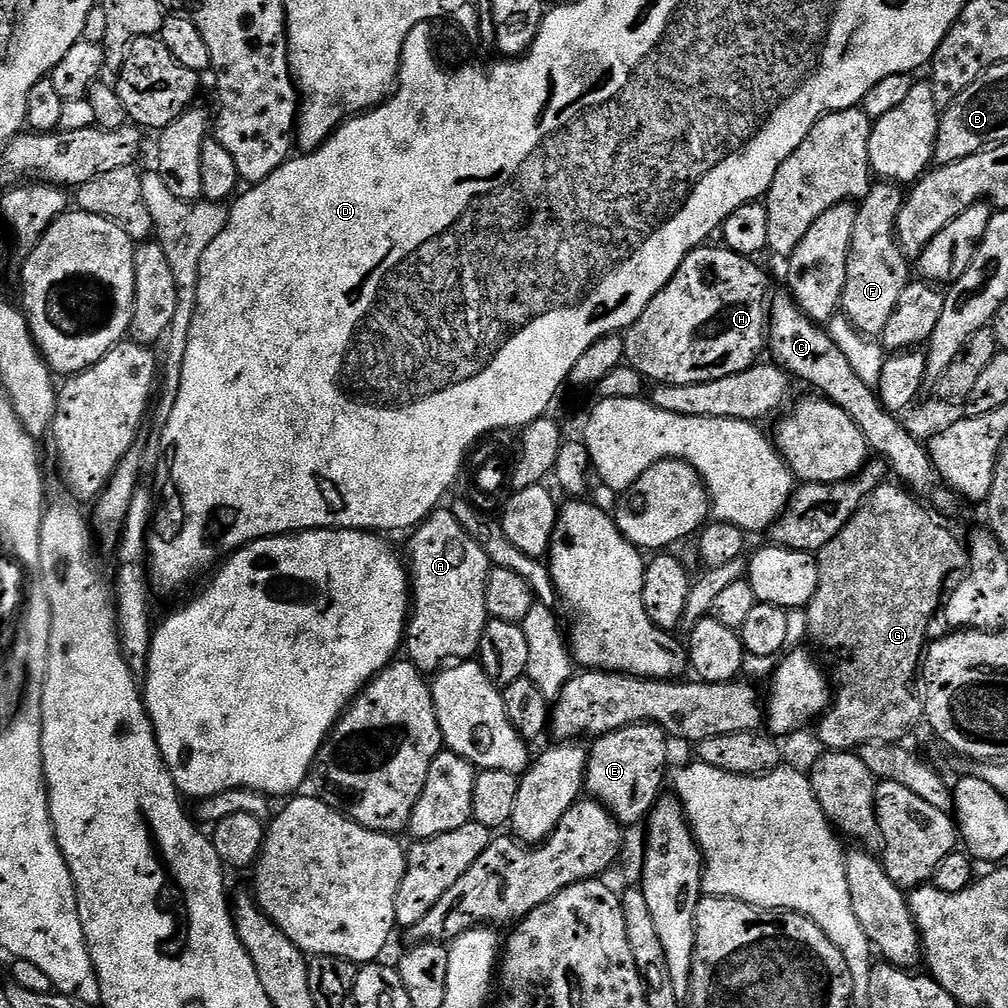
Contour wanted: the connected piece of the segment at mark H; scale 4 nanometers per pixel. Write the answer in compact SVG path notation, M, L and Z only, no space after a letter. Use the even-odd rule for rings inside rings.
M726 247L692 249L670 282L646 306L644 313L623 333L624 358L641 376L656 384L697 384L730 378L761 359L772 315L768 276L755 259L740 256Z

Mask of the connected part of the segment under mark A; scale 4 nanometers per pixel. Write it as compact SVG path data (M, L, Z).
M437 510L432 513L431 517L419 525L411 533L412 541L408 544L408 556L410 561L410 576L414 581L414 611L411 613L406 629L406 656L412 661L412 665L425 674L435 674L440 671L441 667L447 665L449 662L463 662L471 660L479 653L480 644L484 641L484 632L488 629L489 614L488 614L488 574L490 565L488 563L488 556L482 550L482 546L478 546L478 542L468 533L460 523L456 521L455 511Z

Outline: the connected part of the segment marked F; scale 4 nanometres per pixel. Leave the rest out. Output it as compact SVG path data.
M876 182L869 187L868 195L856 210L854 238L850 242L846 286L840 299L840 308L852 327L869 338L883 337L886 322L890 322L890 314L894 314L894 306L898 306L902 290L906 290L910 283L910 260L900 248L900 241L896 239L898 214L905 199L905 193L897 185Z

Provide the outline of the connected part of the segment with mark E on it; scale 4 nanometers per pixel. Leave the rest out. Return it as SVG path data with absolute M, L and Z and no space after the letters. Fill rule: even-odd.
M646 723L595 737L588 748L587 795L604 805L622 826L645 821L664 790L668 744L669 737L661 726Z

